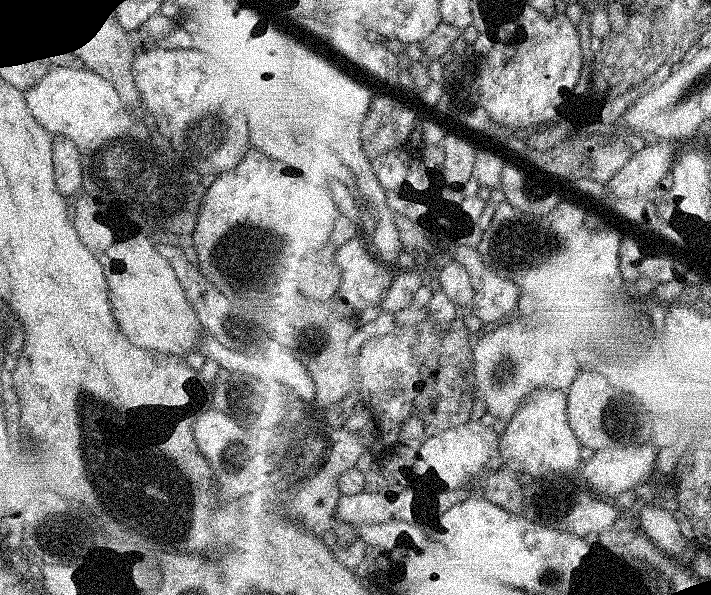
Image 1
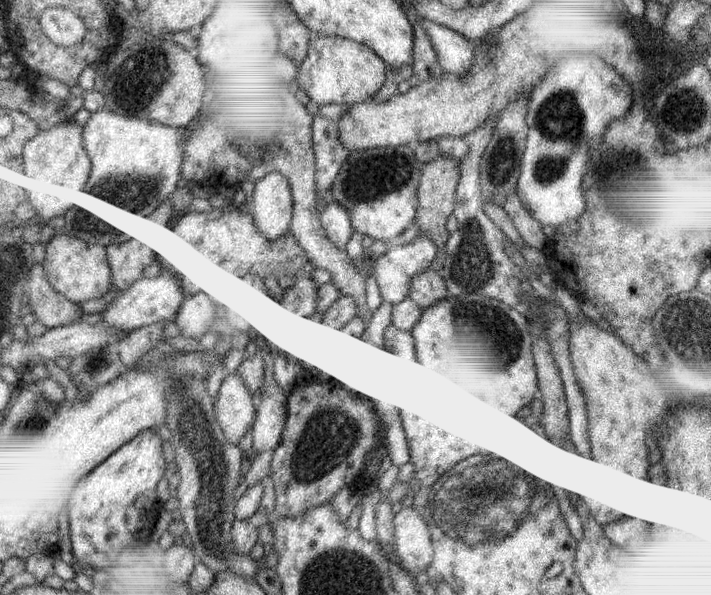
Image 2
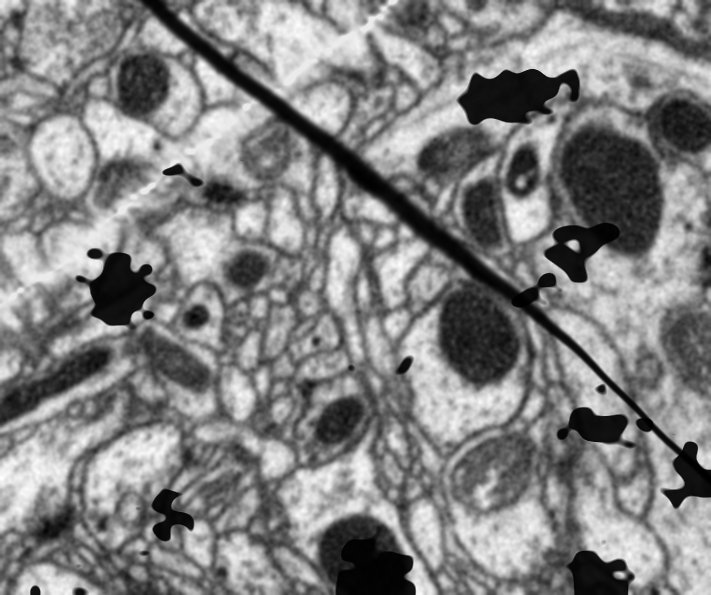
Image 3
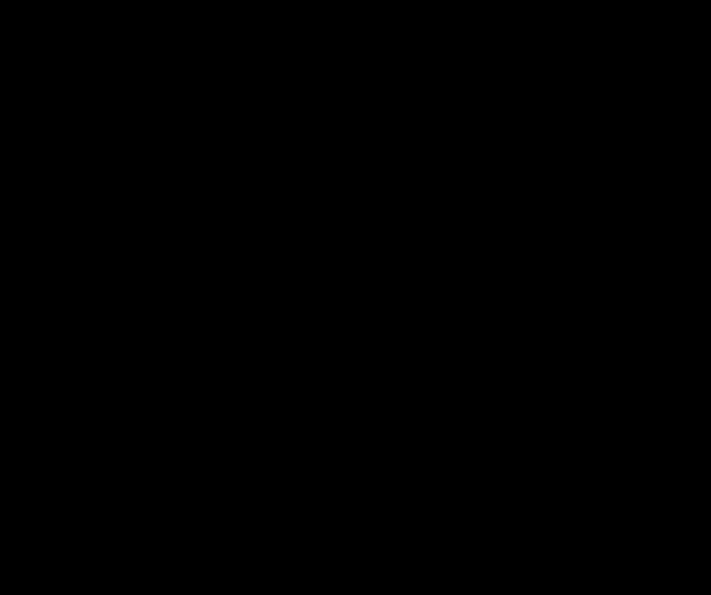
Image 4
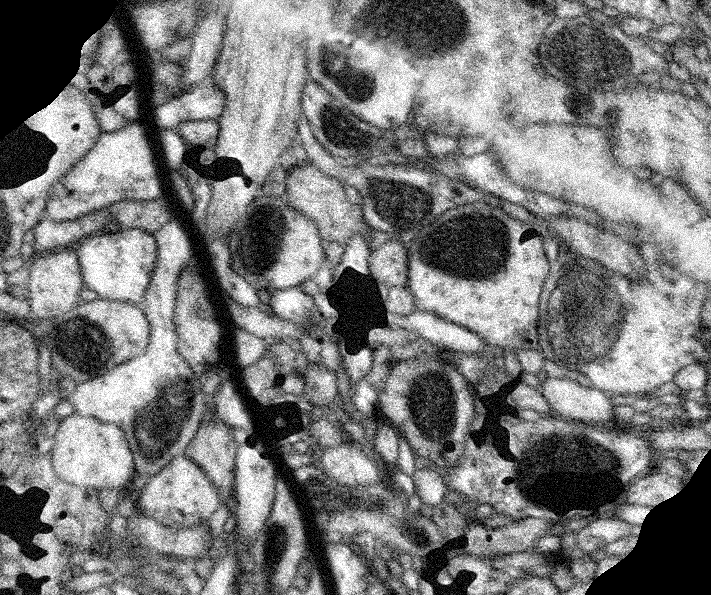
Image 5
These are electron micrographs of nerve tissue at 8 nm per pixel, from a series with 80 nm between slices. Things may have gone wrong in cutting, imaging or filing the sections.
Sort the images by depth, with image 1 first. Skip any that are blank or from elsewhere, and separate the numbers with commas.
1, 3, 5, 2

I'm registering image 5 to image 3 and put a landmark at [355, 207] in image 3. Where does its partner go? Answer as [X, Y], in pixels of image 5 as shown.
[275, 286]

